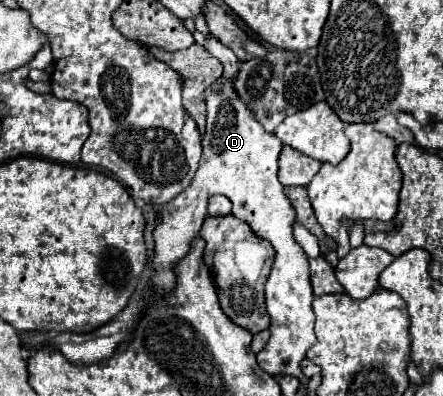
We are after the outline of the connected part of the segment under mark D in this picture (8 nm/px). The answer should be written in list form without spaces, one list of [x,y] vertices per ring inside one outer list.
[[[232,81],[224,85],[220,93],[206,89],[208,125],[202,141],[202,159],[192,183],[176,195],[172,201],[158,209],[160,223],[152,231],[154,257],[152,257],[152,293],[164,297],[176,285],[174,267],[190,251],[190,243],[198,237],[206,217],[208,197],[214,193],[226,195],[232,203],[232,213],[246,221],[256,237],[272,243],[276,257],[266,281],[266,307],[272,317],[270,341],[264,351],[258,353],[258,365],[270,375],[294,375],[300,377],[300,361],[306,357],[308,347],[314,343],[314,313],[312,313],[312,285],[308,255],[296,243],[292,227],[296,223],[296,211],[290,199],[284,195],[284,187],[278,181],[278,155],[282,143],[274,133],[266,133],[264,127],[246,111],[246,105],[234,95]]]

